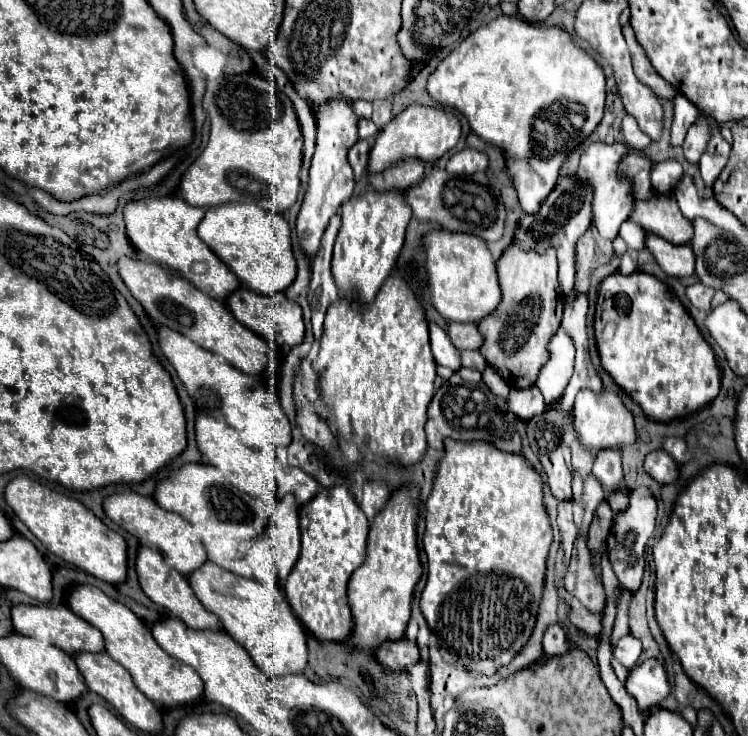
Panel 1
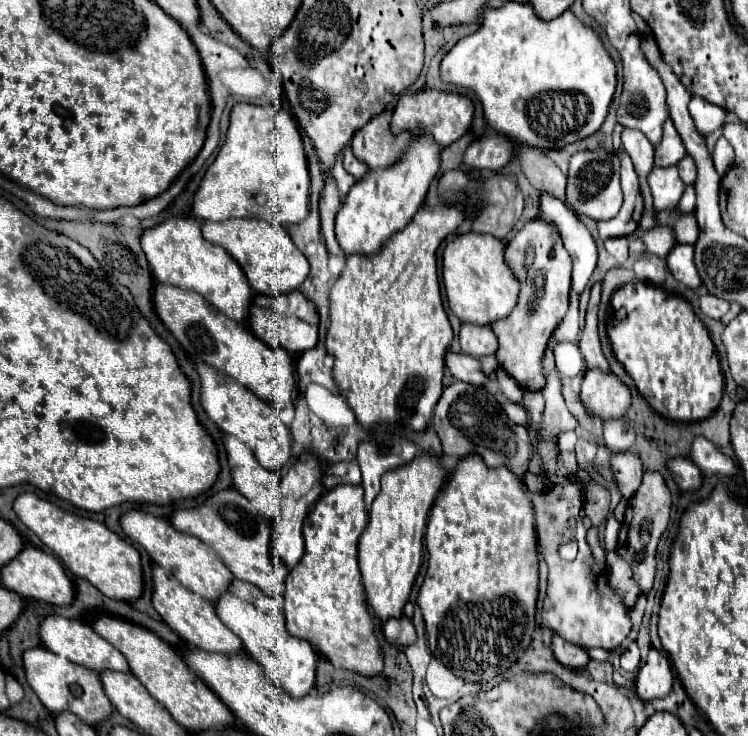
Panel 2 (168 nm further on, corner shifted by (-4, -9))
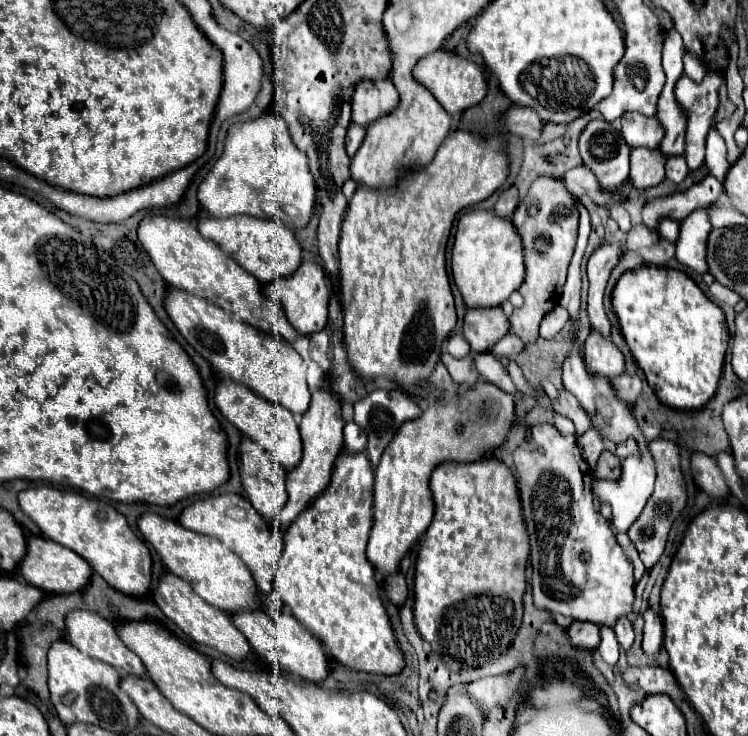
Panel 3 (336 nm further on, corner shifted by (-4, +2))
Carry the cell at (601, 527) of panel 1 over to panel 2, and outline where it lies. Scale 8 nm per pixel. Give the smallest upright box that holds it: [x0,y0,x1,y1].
[584,483,610,527]

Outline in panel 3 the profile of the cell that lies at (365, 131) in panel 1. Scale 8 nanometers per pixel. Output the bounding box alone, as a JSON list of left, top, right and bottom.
[352,78,398,126]

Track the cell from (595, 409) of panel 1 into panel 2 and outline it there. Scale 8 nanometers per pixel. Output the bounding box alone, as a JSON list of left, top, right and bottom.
[582,371,630,419]

